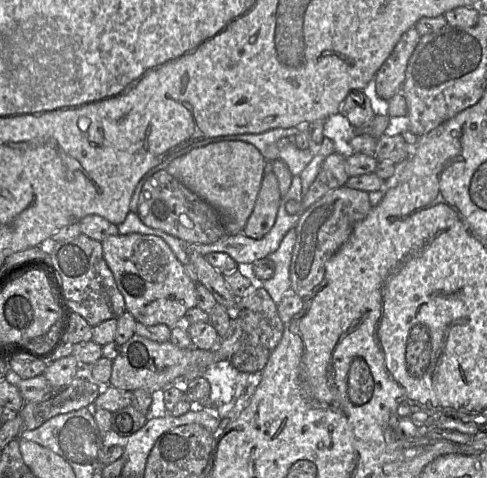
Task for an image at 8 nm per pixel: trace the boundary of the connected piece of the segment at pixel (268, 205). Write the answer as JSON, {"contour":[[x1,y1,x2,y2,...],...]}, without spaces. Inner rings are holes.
{"contour":[[266,162,265,174,254,209,242,232,245,236,253,239,261,239,271,230,280,206,279,183,271,169,272,162]]}

